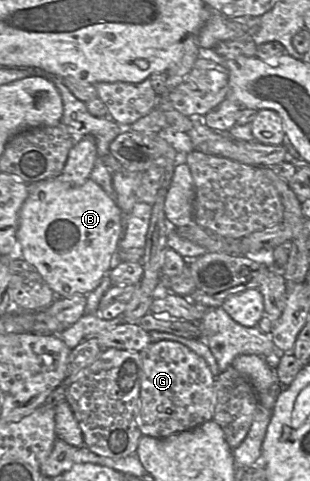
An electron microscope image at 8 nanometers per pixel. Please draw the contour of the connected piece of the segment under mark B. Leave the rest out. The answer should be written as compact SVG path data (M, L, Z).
M59 176L28 185L28 188L28 196L19 213L17 255L38 271L57 297L89 294L100 285L110 270L113 255L119 250L125 224L122 211L90 178L84 184L74 186Z

